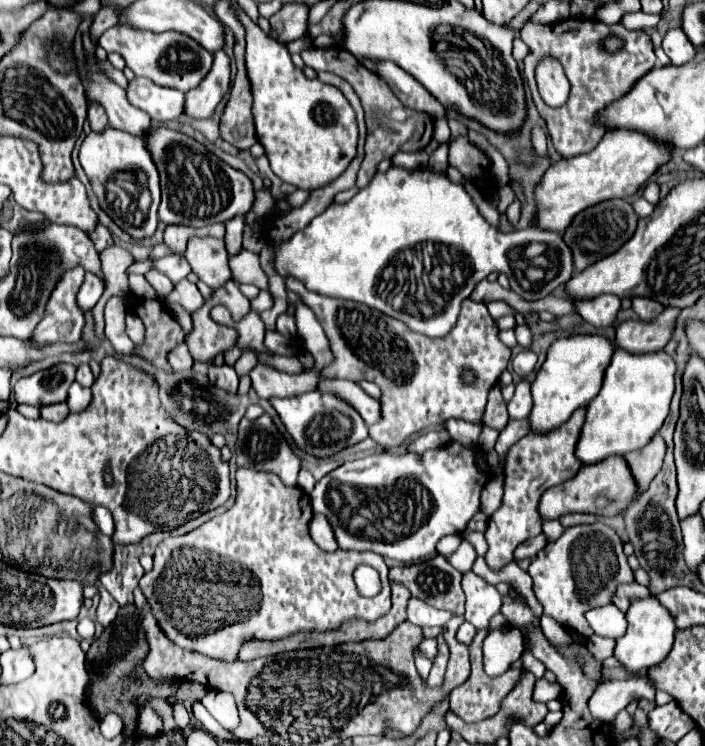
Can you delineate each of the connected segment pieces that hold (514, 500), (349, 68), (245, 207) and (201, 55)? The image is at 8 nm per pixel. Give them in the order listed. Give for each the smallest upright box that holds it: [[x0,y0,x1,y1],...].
[[485,408,585,570],[301,46,435,188],[147,128,255,226],[97,26,213,92]]

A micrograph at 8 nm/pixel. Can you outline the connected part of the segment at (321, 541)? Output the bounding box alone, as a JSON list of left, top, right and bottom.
[309,514,339,552]

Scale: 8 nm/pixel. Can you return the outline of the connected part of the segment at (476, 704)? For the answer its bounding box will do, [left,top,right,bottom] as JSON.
[449,632,521,722]

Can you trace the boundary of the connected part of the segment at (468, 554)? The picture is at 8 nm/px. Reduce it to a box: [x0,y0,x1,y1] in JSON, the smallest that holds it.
[447,540,477,572]

